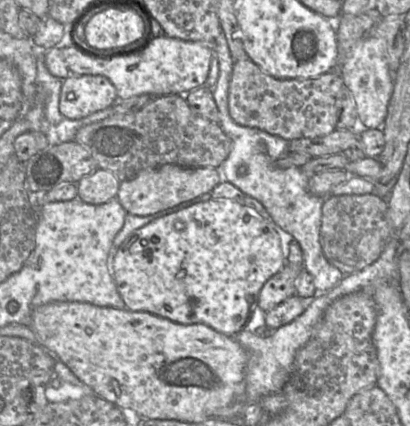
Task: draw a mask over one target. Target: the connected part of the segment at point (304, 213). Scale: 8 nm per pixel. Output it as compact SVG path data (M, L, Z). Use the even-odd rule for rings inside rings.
M223 32L216 38L212 46L219 61L218 81L212 88L213 97L219 111L219 125L231 139L231 151L220 167L223 180L236 186L245 195L257 199L266 208L276 227L292 236L299 243L303 253L304 270L311 274L318 291L328 292L338 285L345 275L328 262L322 251L320 228L322 206L325 198L310 193L308 189L310 176L300 167L281 169L275 166L277 159L285 152L290 152L288 151L290 141L258 128L241 126L231 118L228 109L228 90L234 60ZM259 141L265 142L266 153L258 153L257 143ZM241 166L246 167L244 175L238 175L237 173Z

